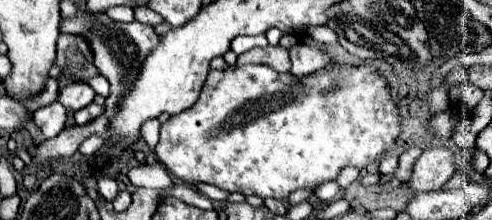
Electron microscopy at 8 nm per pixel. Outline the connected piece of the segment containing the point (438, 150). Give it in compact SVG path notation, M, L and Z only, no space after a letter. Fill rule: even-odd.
M443 146L427 148L415 162L409 186L417 192L439 190L455 174L455 170L457 170L457 152Z

